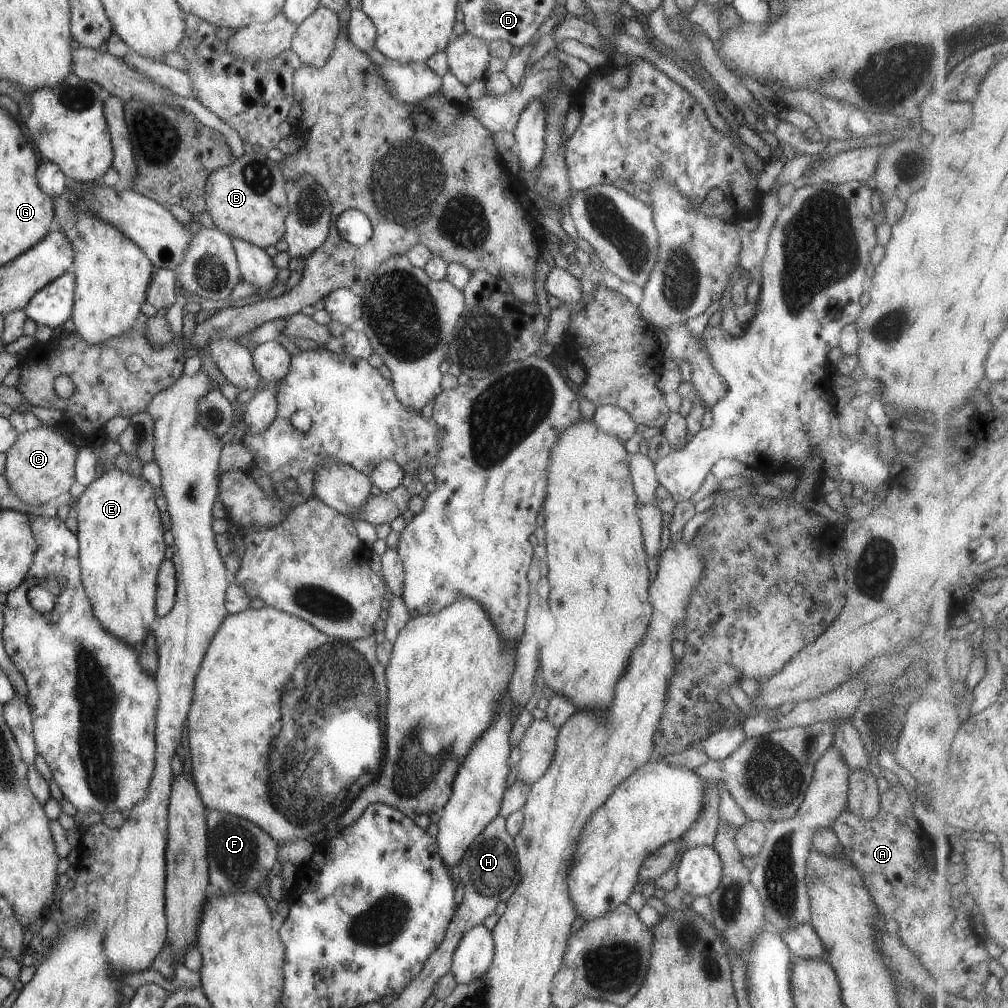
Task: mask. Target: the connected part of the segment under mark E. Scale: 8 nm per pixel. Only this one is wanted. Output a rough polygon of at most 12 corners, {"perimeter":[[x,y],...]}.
{"perimeter":[[110,469],[77,501],[94,616],[138,648],[156,622],[163,506]]}

